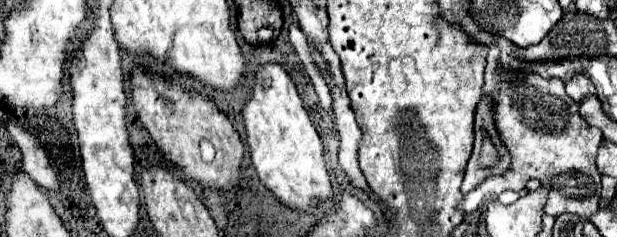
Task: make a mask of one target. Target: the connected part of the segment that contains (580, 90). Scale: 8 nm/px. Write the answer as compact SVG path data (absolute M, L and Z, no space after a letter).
M575 73L575 75L565 83L565 87L567 87L567 95L569 95L571 99L575 99L577 103L579 103L587 93L595 93L595 85L593 85L591 79L589 79L587 75L583 75L583 73Z

